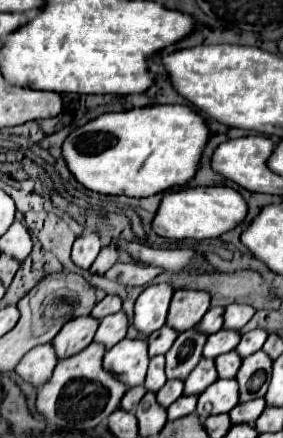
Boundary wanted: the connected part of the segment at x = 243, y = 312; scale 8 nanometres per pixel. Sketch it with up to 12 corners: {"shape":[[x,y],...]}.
{"shape":[[228,305],[224,327],[240,331],[254,315],[250,305]]}

